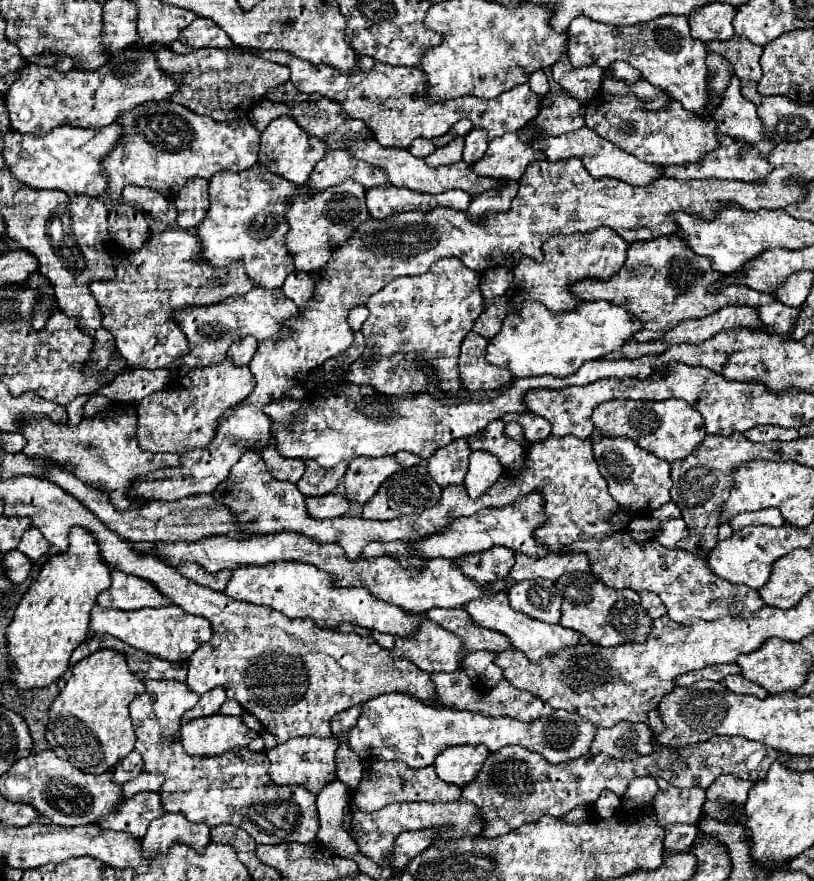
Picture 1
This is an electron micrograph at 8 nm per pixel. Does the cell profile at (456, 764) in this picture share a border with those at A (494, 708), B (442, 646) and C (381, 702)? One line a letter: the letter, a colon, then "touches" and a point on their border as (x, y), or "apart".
A: apart
B: apart
C: touches (459, 745)

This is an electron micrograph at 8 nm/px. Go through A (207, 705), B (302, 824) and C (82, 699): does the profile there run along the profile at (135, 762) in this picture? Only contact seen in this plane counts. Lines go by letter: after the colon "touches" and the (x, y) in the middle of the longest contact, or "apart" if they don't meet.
A: apart
B: touches (142, 758)
C: touches (122, 758)

